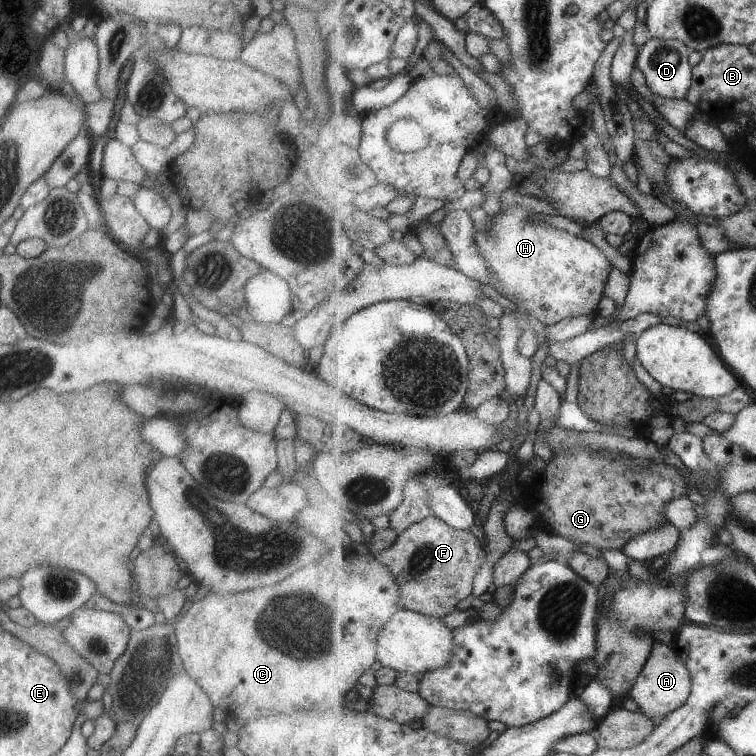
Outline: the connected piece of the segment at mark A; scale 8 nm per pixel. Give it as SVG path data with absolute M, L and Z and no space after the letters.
M656 640L649 660L645 663L643 672L628 696L649 718L658 721L681 708L689 700L692 692L693 678L692 673L689 672L688 662L669 644Z

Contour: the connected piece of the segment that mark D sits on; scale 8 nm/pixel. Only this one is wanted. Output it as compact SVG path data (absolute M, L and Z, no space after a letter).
M648 37L640 47L637 67L645 74L645 84L655 98L681 100L687 98L693 84L693 67L689 62L692 50L681 40Z

